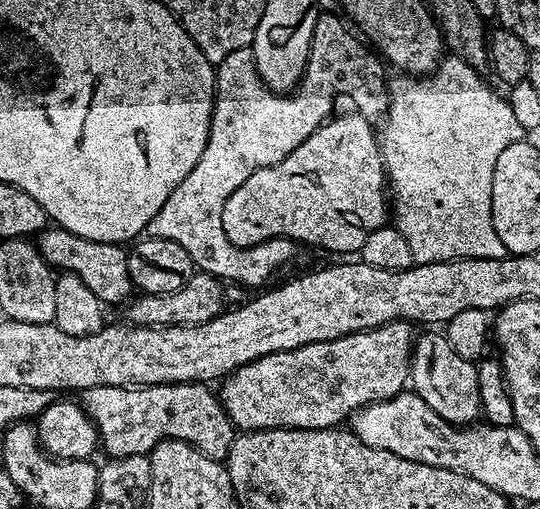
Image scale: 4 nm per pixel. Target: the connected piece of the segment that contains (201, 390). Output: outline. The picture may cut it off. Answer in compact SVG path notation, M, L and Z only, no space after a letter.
M157 383L129 387L91 387L82 392L81 402L87 416L99 430L102 450L111 457L120 455L147 455L162 439L179 439L203 451L210 459L226 460L233 445L237 428L227 415L218 394L205 383Z

